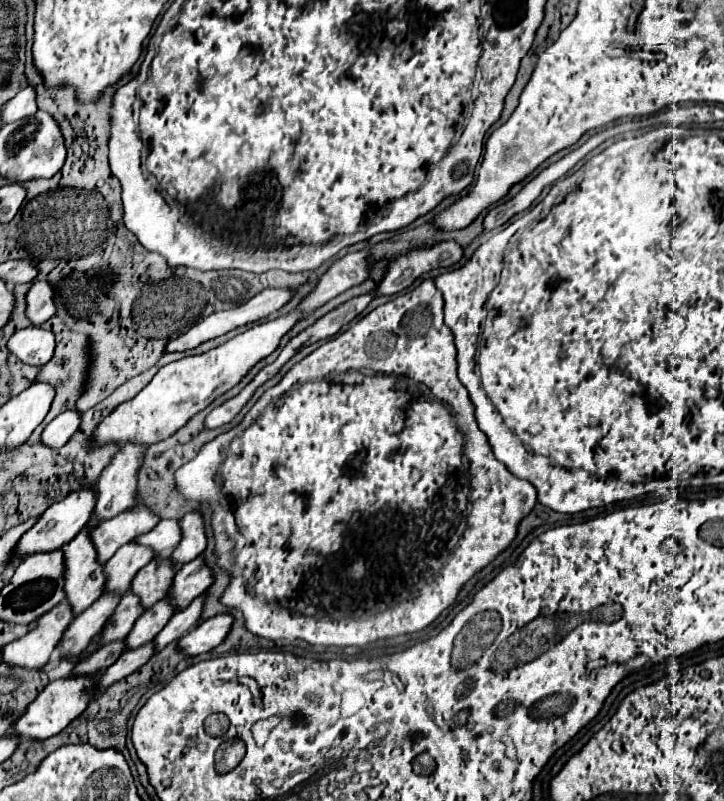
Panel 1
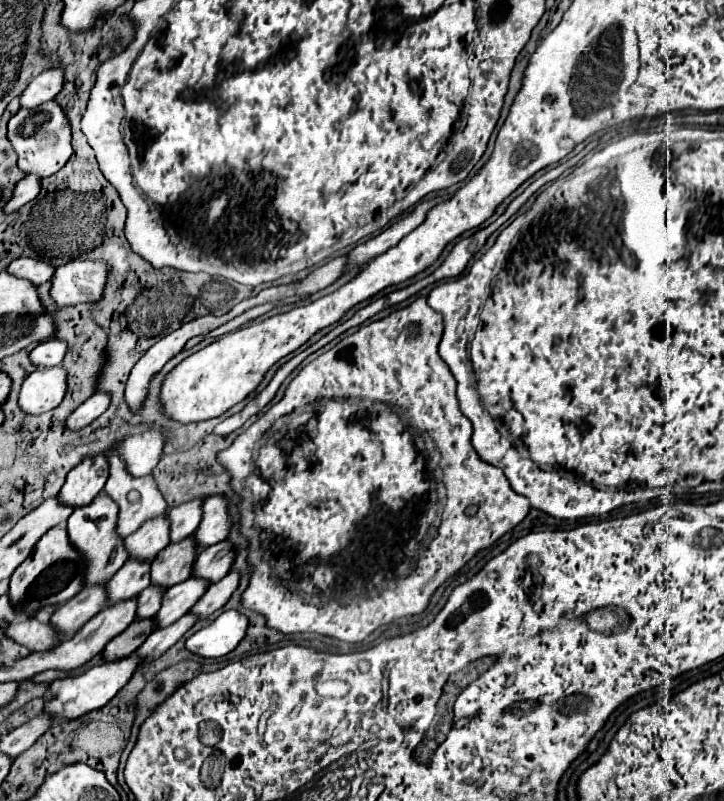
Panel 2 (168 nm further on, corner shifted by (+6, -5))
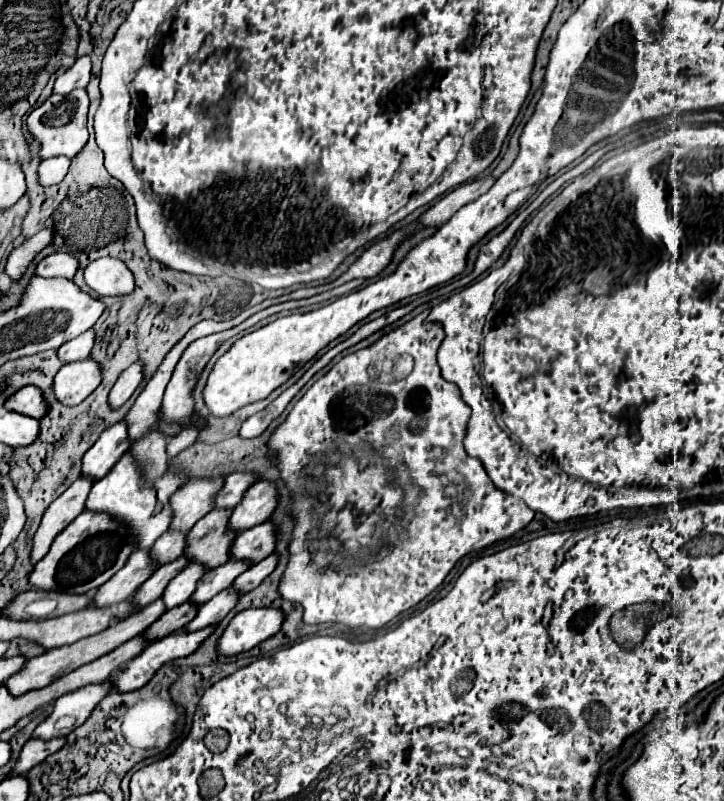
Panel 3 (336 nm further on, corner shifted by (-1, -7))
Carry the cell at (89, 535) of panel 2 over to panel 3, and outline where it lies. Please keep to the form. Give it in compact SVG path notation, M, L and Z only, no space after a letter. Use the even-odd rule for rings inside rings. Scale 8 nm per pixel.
M126 452L120 458L120 462L110 470L110 474L92 486L86 500L86 510L100 510L104 514L112 514L112 518L120 518L120 522L124 522L124 526L128 526L128 530L136 534L136 550L140 548L146 550L168 528L172 518L168 498L182 482L184 482L184 476L174 476L172 472L166 472L164 478L160 478L154 484L154 488L148 488L144 484L140 468L134 464L132 456Z

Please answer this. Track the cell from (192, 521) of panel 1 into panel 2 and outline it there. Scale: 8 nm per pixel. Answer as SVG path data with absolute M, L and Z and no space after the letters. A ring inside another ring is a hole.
M223 494L209 496L203 504L203 520L195 532L199 548L213 546L225 540L231 532L231 518L227 514L227 498Z

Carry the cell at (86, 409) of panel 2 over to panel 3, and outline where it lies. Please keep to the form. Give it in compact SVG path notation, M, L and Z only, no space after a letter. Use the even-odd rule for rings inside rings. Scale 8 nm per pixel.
M134 362L130 368L126 368L126 370L118 376L116 384L112 386L110 396L108 396L110 408L114 408L114 410L120 408L120 406L134 394L136 386L140 384L140 380L142 380L142 366L140 366L138 362Z

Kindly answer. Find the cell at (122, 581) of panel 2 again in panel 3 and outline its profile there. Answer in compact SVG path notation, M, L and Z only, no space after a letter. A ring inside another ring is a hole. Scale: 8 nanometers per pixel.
M164 532L154 542L154 546L150 548L150 560L152 560L154 568L160 568L160 566L180 558L182 550L184 550L184 542L186 542L184 534L180 534L180 532Z

